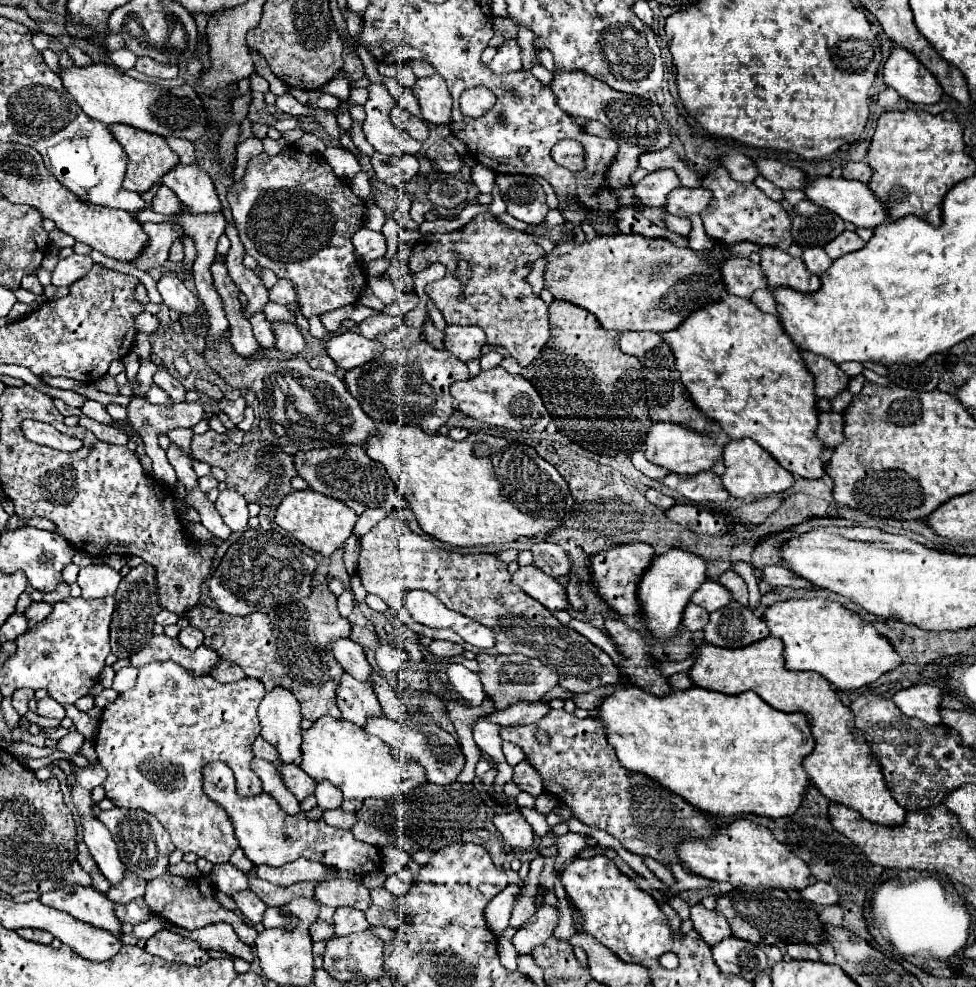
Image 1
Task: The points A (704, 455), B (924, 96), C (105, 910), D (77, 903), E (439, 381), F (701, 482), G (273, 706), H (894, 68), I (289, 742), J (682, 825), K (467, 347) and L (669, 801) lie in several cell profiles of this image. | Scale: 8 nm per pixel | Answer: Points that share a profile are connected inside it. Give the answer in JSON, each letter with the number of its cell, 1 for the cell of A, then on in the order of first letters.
{"A":1,"B":2,"C":3,"D":3,"E":4,"F":5,"G":6,"H":2,"I":6,"J":7,"K":8,"L":7}

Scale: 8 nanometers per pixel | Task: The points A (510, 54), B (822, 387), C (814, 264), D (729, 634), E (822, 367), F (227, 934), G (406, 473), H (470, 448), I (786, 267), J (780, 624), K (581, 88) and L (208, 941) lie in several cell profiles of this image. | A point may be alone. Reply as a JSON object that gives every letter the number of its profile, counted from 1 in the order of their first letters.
{"A":1,"B":2,"C":3,"D":4,"E":2,"F":5,"G":6,"H":6,"I":7,"J":8,"K":9,"L":5}

